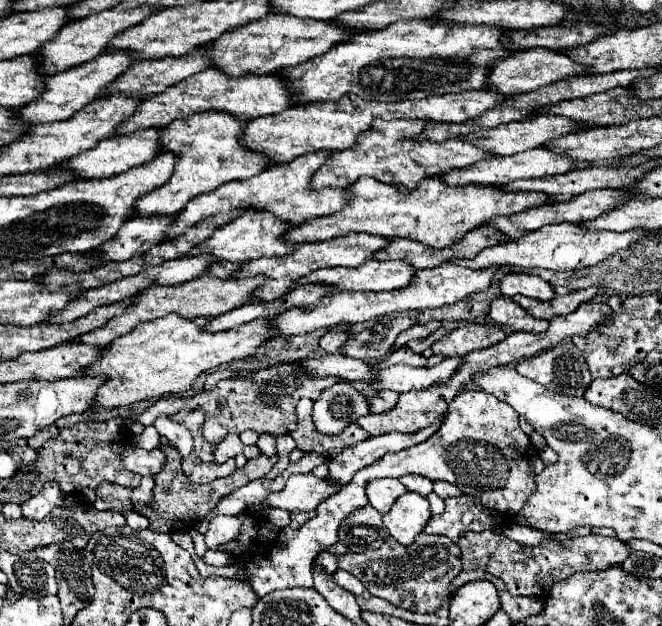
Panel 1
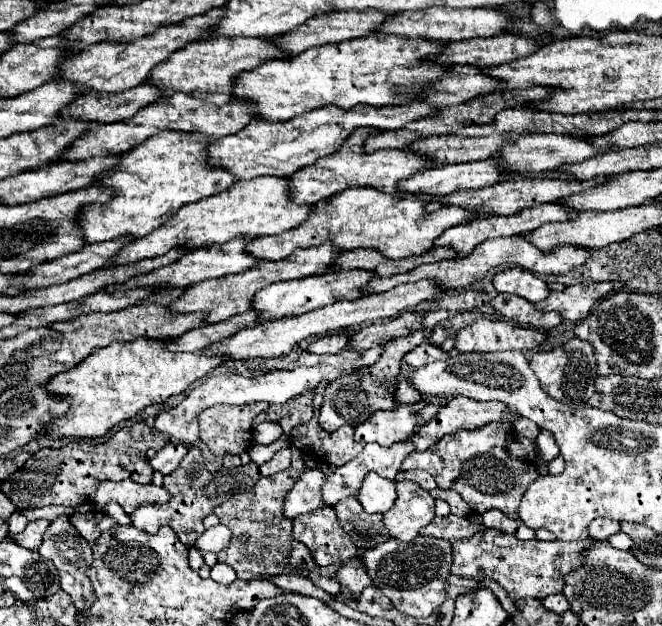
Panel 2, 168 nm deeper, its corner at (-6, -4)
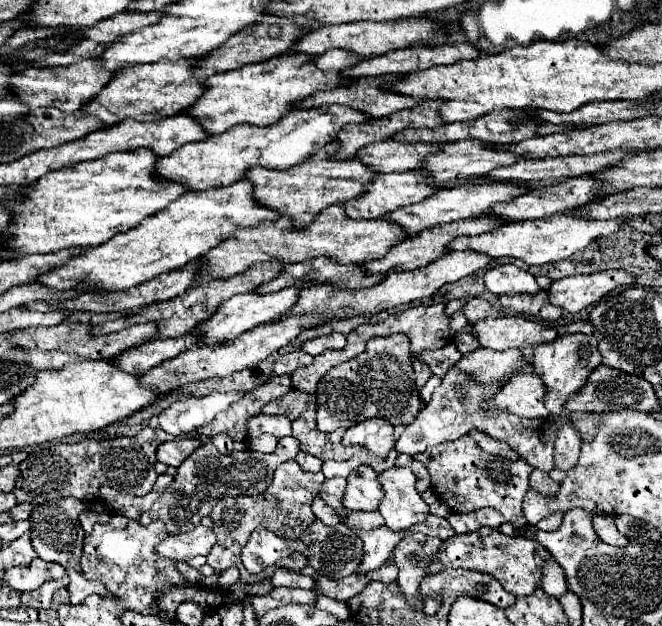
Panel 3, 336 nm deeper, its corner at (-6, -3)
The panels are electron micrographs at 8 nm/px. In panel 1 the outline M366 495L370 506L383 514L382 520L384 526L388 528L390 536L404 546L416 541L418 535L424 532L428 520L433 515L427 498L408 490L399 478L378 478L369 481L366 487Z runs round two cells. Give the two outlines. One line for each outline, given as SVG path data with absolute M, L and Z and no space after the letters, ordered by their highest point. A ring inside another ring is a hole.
M378 478L368 482L366 495L373 509L377 509L380 514L390 511L393 503L408 492L399 478Z
M408 490L393 503L388 513L383 514L382 520L390 536L408 546L424 532L432 515L427 498Z

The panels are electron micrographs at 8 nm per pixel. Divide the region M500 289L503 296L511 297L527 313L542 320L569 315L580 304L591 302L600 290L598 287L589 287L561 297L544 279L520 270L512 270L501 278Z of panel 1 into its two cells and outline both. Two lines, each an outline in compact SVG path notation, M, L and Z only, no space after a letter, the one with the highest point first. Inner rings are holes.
M512 270L504 278L501 278L500 289L505 297L512 298L512 296L521 295L538 299L538 301L552 300L557 295L550 283L536 275L526 274L520 270Z
M589 287L589 289L572 291L562 297L556 295L555 299L548 301L538 301L521 295L512 296L511 299L536 319L552 320L554 317L569 315L582 303L591 302L590 300L599 293L599 290L598 287Z

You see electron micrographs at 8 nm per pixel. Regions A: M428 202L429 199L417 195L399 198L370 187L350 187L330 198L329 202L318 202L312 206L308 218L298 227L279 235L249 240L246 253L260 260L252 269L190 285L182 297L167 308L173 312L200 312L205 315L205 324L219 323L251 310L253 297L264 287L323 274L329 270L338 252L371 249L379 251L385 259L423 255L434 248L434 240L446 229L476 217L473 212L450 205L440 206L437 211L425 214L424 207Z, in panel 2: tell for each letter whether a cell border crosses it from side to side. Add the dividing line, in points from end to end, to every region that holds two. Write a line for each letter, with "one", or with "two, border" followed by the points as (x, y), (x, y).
A: two, border (339, 251), (328, 241), (324, 241), (317, 245), (295, 249), (277, 260), (260, 260)

